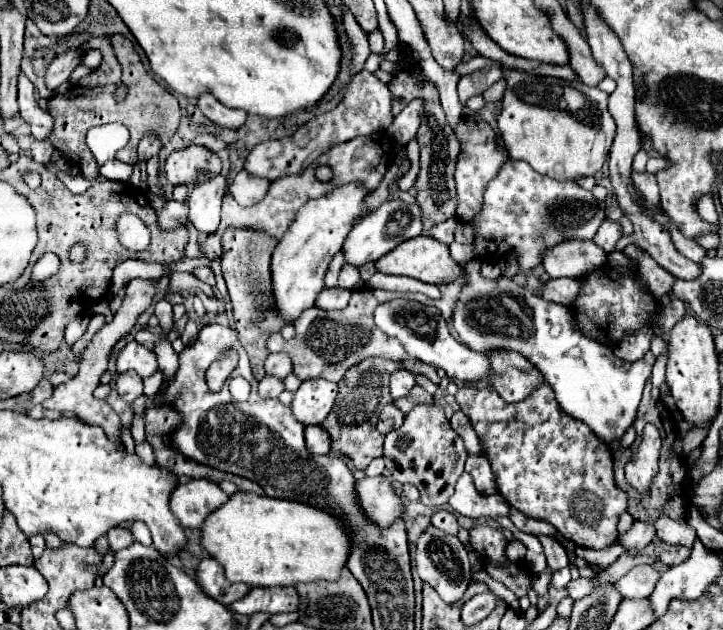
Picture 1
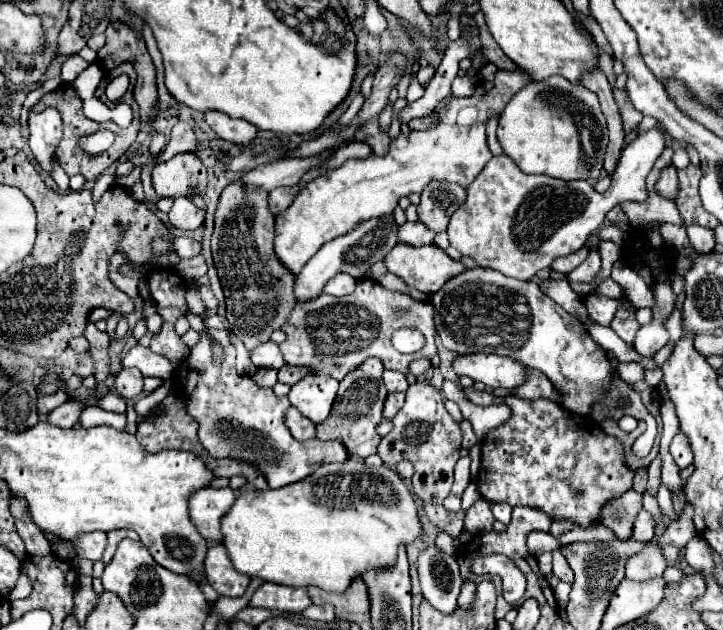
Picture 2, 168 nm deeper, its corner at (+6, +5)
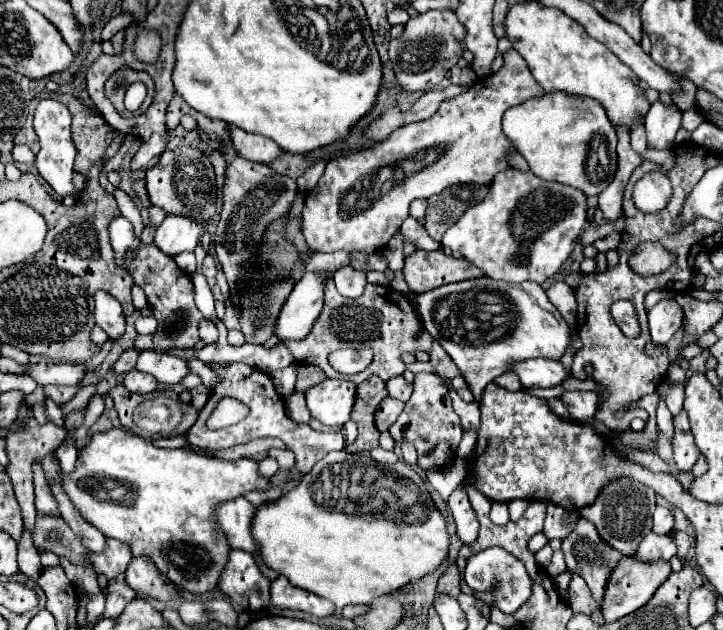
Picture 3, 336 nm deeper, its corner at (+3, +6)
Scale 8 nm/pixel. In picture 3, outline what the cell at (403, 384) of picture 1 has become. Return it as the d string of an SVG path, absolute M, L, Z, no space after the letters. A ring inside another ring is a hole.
M394 376L394 378L390 378L390 380L386 382L386 388L388 388L388 394L390 394L392 398L398 398L398 400L402 400L402 402L406 402L406 400L410 398L410 394L412 394L412 384L408 384L408 382L404 380L404 376Z

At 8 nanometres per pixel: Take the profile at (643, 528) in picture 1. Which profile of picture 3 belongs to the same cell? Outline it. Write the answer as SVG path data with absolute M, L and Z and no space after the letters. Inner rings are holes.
M656 506L654 516L652 516L652 532L654 534L670 534L674 526L674 516L668 508Z

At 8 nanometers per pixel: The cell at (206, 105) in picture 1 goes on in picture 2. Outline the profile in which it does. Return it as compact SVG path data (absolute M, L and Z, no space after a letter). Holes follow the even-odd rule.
M207 111L205 113L205 121L207 125L225 141L231 141L239 147L249 147L255 143L255 139L259 139L257 135L257 127L243 121L243 119L231 119L229 115L223 115L219 111Z

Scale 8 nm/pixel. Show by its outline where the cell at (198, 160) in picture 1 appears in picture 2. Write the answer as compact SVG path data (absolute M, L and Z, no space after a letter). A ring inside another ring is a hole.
M179 153L153 167L155 193L163 197L193 197L207 189L207 169L193 153Z

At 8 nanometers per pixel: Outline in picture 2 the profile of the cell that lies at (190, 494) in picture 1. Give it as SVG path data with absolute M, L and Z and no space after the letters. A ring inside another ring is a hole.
M207 487L191 495L189 499L191 519L207 541L219 541L219 543L223 541L221 519L225 517L225 511L229 511L229 505L233 505L233 499L237 497L229 487L225 489Z

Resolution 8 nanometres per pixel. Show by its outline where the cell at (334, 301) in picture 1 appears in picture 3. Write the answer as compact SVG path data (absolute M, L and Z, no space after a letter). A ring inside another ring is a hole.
M346 266L346 268L340 268L334 272L334 284L342 296L358 298L364 292L366 278L364 278L364 272L358 272L358 270Z

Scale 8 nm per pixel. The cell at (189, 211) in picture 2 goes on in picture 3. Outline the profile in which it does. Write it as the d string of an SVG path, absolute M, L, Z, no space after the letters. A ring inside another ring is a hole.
M168 214L164 222L156 228L154 244L164 250L164 254L180 254L194 250L200 240L200 224L186 214Z

